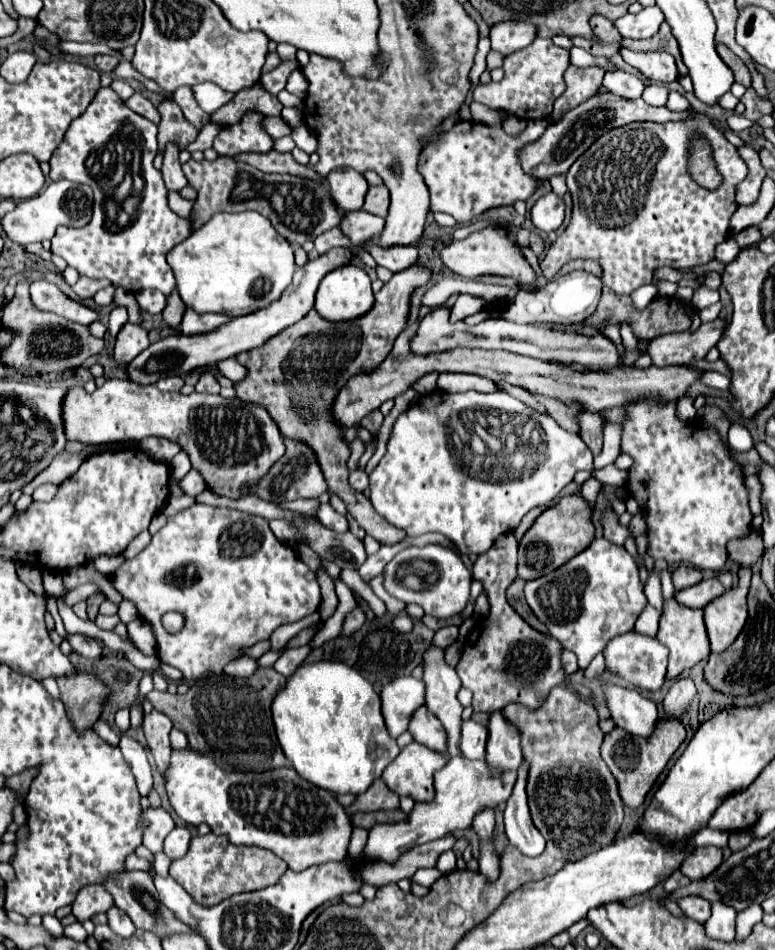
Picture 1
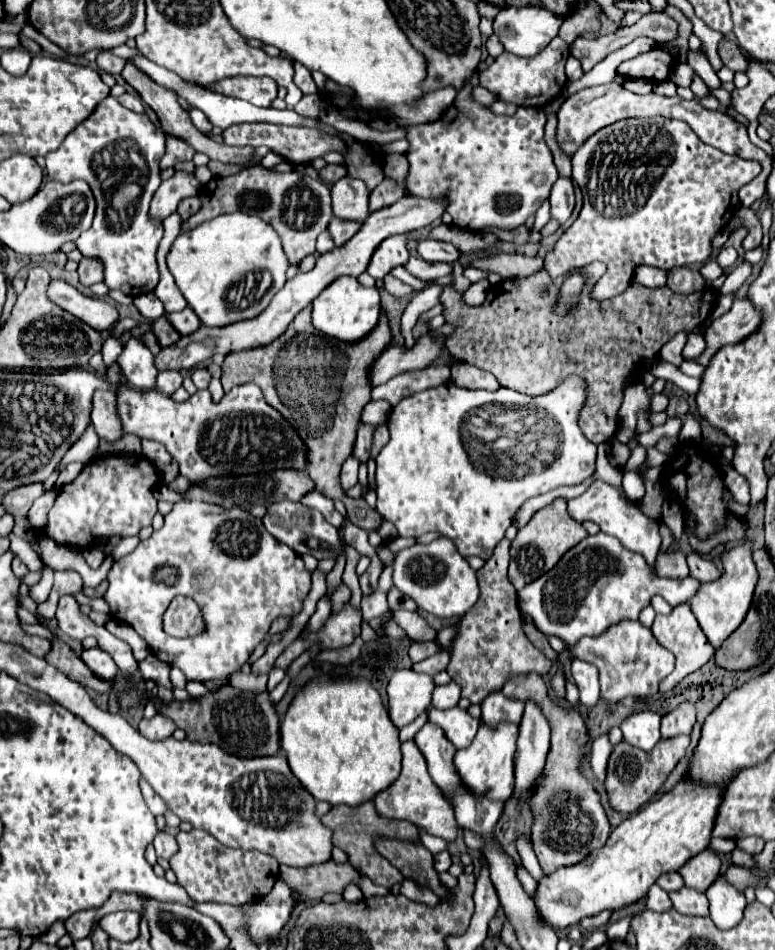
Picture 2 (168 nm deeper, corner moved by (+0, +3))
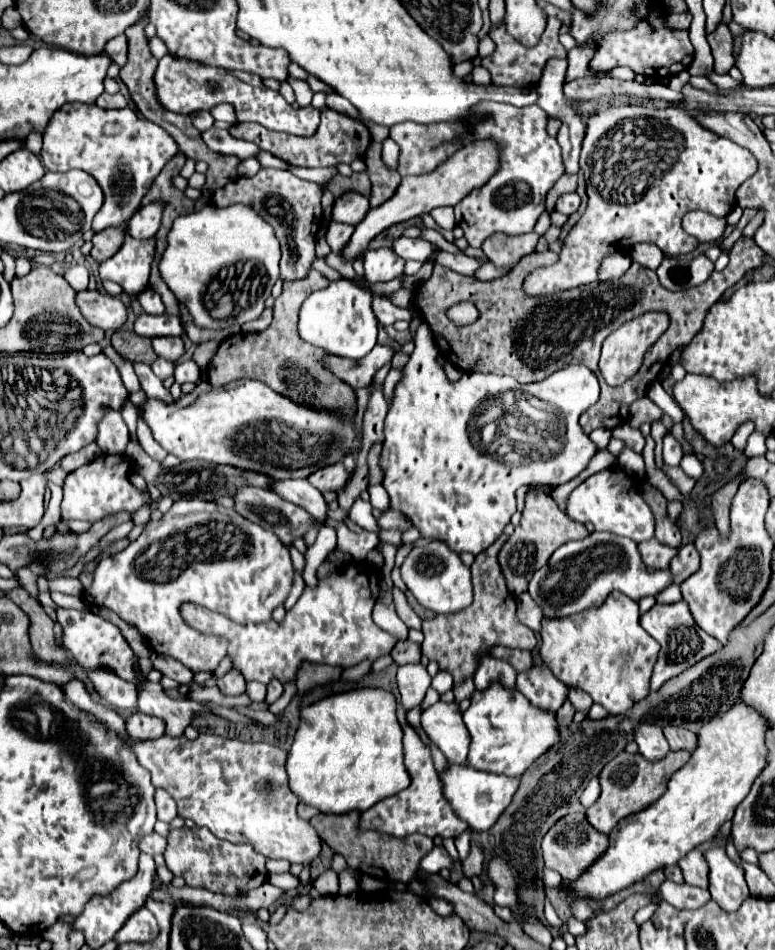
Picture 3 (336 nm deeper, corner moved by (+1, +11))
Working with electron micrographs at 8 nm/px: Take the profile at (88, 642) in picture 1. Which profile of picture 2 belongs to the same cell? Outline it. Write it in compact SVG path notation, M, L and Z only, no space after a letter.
M93 647L93 649L85 649L81 659L85 661L85 665L97 675L97 677L103 677L107 681L113 681L115 675L117 675L117 665L115 661L99 647Z

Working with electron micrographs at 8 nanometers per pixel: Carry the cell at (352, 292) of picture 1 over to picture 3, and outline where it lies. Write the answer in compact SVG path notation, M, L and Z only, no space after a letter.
M348 279L334 281L326 289L314 291L302 303L298 333L302 341L324 349L328 355L338 355L358 361L374 349L378 337L378 321L372 313L370 303L372 303L372 295L356 287Z

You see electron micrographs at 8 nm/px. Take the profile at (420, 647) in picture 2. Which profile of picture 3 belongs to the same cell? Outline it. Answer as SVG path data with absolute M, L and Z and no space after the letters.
M402 641L392 649L392 659L398 665L406 665L406 663L418 663L420 661L420 645L412 643L412 641Z

